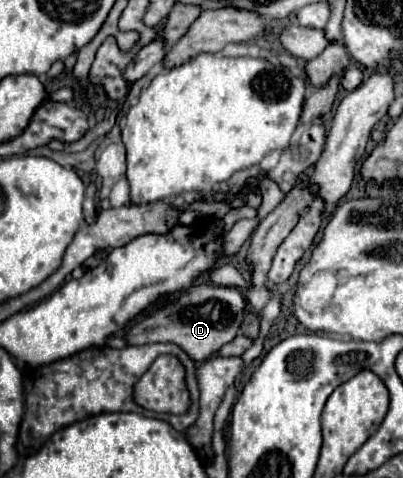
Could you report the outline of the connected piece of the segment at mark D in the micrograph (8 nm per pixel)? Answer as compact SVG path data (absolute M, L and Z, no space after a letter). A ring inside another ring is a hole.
M209 285L191 287L177 301L171 301L165 307L151 313L149 317L137 321L127 333L127 343L145 345L157 341L171 341L181 349L185 349L185 353L191 359L201 363L213 357L223 345L227 345L237 337L245 321L245 313L247 313L247 299L241 295L237 287L209 287Z

